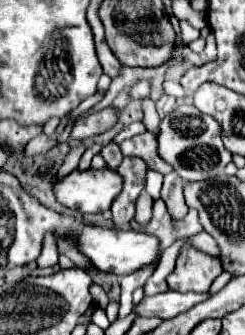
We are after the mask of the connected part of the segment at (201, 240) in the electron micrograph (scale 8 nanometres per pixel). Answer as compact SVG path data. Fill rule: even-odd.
M204 230L188 238L186 241L191 247L194 247L211 256L218 256L220 254L220 250L218 249L213 237Z

